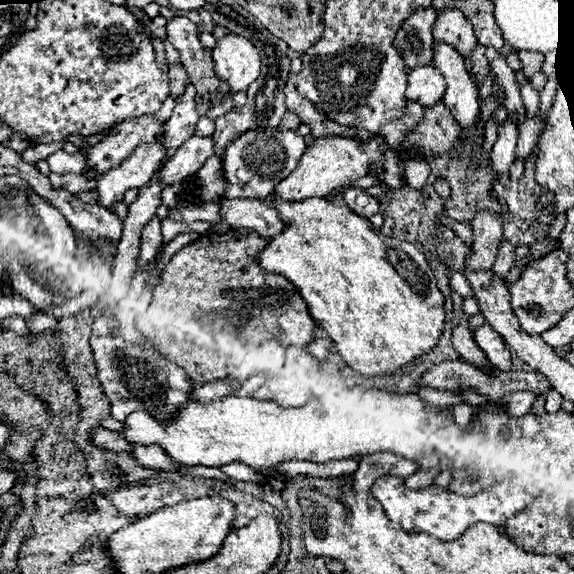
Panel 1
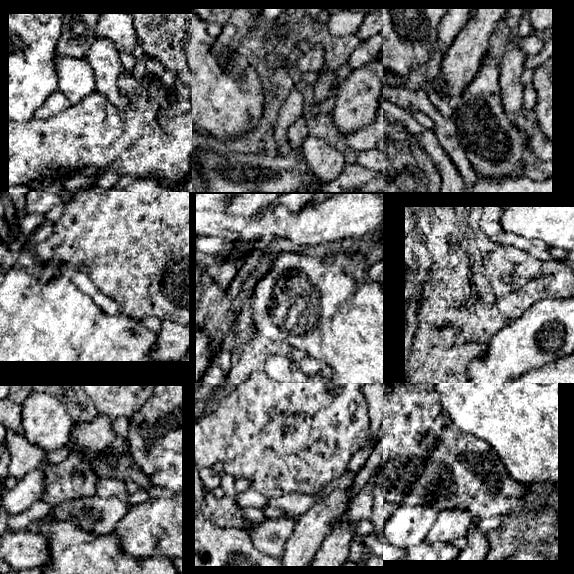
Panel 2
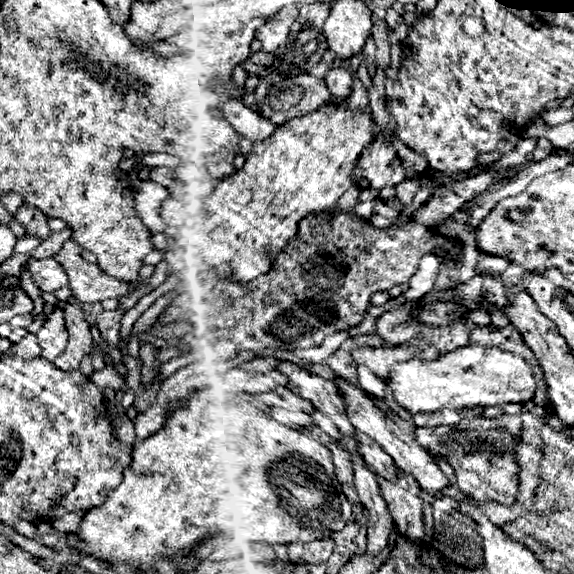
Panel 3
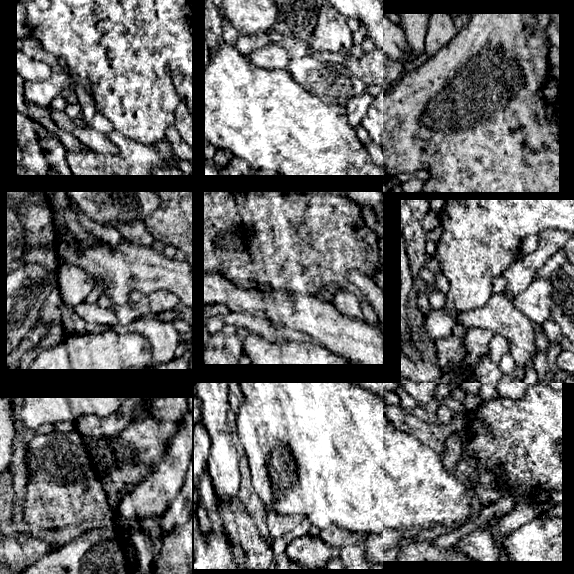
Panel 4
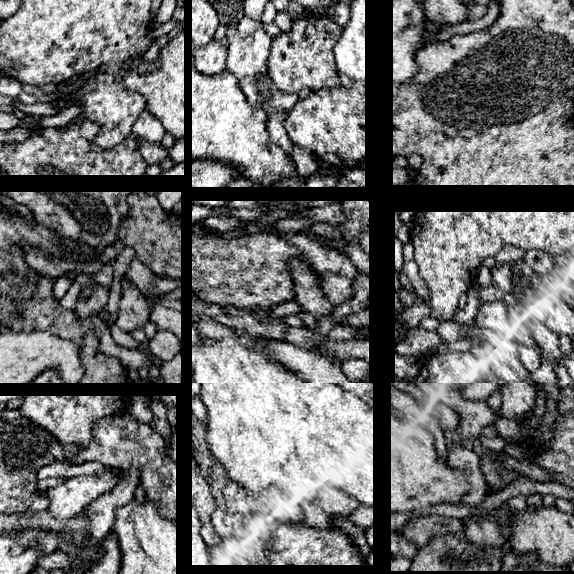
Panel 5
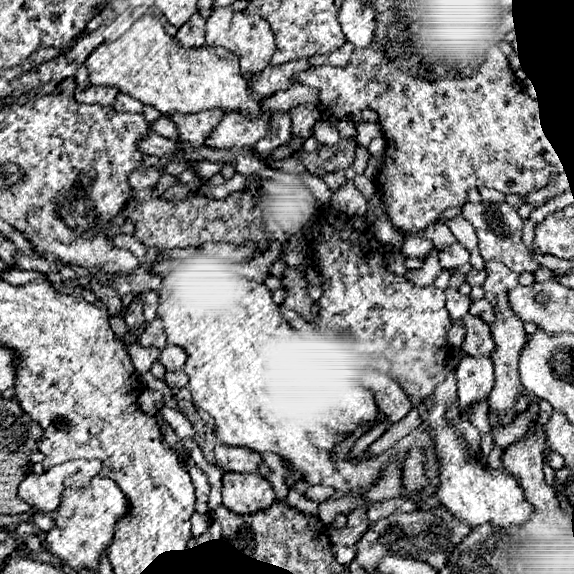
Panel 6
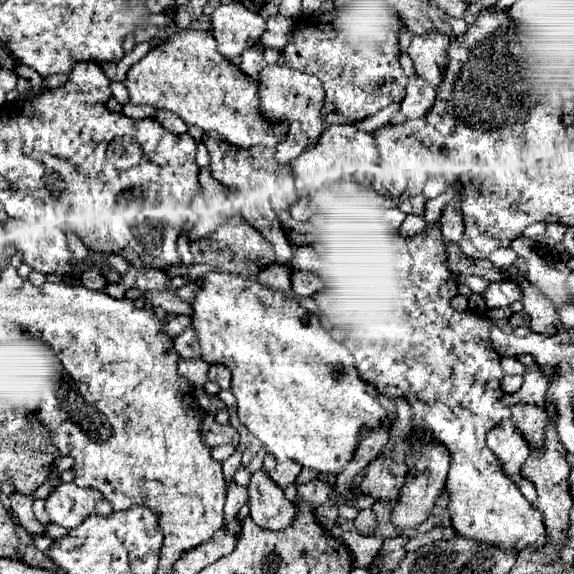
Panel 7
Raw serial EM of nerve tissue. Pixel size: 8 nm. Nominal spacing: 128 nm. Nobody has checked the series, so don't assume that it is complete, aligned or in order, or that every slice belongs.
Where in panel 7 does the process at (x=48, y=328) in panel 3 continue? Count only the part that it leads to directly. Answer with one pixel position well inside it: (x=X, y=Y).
(x=504, y=440)

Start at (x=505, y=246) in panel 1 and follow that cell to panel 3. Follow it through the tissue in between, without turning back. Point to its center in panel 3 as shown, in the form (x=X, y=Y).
(x=79, y=344)

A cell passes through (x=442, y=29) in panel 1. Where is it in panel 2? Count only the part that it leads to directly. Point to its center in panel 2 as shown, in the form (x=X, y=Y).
(x=118, y=26)

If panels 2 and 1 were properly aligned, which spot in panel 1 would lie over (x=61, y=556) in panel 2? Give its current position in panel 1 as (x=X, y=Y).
(x=237, y=203)

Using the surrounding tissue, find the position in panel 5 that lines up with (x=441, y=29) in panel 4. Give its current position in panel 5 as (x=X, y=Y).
(x=455, y=23)

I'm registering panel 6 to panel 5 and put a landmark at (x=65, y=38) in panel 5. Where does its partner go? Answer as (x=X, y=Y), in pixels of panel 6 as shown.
(x=32, y=11)

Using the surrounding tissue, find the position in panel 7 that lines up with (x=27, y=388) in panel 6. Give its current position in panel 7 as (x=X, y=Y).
(x=61, y=384)

